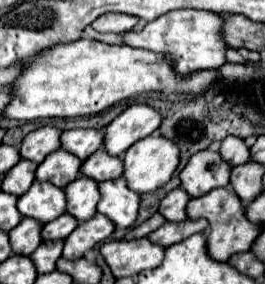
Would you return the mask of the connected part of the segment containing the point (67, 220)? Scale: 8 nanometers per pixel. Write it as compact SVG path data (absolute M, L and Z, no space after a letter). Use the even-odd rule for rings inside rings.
M63 214L63 216L43 224L41 236L43 236L43 240L63 240L75 230L75 226L77 226L77 220L69 214Z

